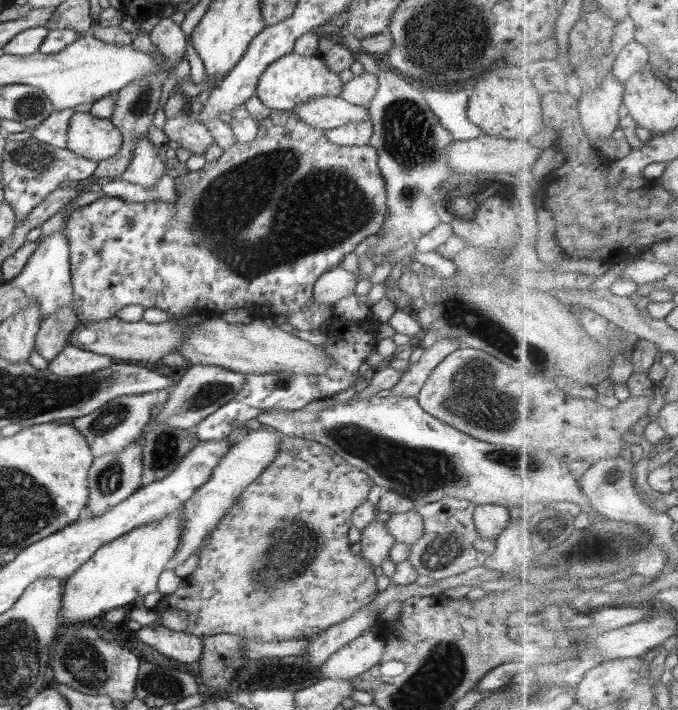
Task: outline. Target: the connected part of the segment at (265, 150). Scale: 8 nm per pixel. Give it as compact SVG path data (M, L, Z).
M271 110L270 115L264 118L263 121L259 122L260 128L258 129L256 137L252 139L250 142L236 142L232 144L232 146L223 149L222 155L216 159L214 162L206 161L206 165L202 167L202 169L197 171L187 171L186 174L182 174L182 176L178 176L175 180L175 188L176 194L178 194L178 199L172 203L168 203L166 201L148 201L148 202L126 202L120 198L112 198L101 196L100 199L96 201L74 209L65 219L64 230L65 234L68 236L68 241L70 241L70 272L72 278L72 288L74 290L74 297L72 297L72 305L76 316L78 316L78 320L80 323L88 323L88 322L98 322L101 320L108 320L110 318L116 317L116 312L122 310L122 308L126 306L132 305L140 305L141 307L147 308L160 308L160 310L164 310L167 312L169 316L178 316L184 315L188 316L191 313L196 312L196 310L201 308L207 308L210 310L218 310L218 312L226 312L226 310L230 310L230 308L250 308L254 314L258 314L260 312L260 316L284 316L284 318L288 318L288 322L292 324L294 328L298 330L319 330L320 326L326 322L326 320L330 319L333 316L333 306L329 304L318 304L314 301L313 295L313 286L316 282L316 279L324 272L332 270L333 268L338 267L338 264L342 262L344 256L346 254L350 254L353 250L363 242L365 239L373 239L376 237L376 234L381 230L383 226L383 221L385 220L385 214L387 211L386 206L386 181L385 178L382 177L382 173L380 172L380 167L378 166L378 151L376 147L370 146L369 144L362 146L340 146L336 145L326 137L326 133L324 130L320 130L320 128L312 128L312 126L308 126L306 122L302 122L293 111L286 110Z

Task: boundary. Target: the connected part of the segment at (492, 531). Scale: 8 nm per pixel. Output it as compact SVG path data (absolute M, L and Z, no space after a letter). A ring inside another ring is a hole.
M481 504L475 509L473 519L482 537L496 540L498 533L510 523L515 512L498 504Z

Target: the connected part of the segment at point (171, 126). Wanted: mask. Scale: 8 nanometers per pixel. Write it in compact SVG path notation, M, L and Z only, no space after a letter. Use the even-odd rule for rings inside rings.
M188 105L180 111L178 116L166 119L162 130L169 140L178 142L182 148L189 150L192 155L204 155L210 145L214 144L214 138L204 123L190 119Z

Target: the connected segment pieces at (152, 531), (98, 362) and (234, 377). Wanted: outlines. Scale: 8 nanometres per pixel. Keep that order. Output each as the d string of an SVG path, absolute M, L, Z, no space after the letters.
M181 508L160 521L148 523L104 543L83 566L63 582L62 624L78 624L106 614L109 610L132 605L138 596L157 591L160 574L173 560L182 542Z
M66 345L60 354L49 362L49 370L56 376L74 377L104 369L112 365L112 358L82 350L78 346Z
M191 366L179 374L180 379L168 388L168 399L162 403L160 411L156 413L154 424L164 424L168 427L192 430L207 416L216 412L218 408L230 402L236 393L242 389L246 376L220 368L220 366Z

